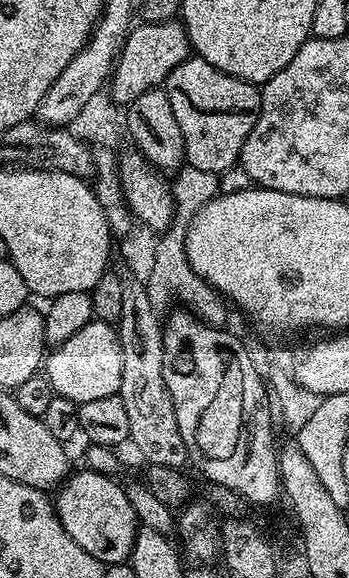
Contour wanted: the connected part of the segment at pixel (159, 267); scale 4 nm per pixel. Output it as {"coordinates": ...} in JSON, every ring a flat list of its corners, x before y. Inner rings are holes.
{"coordinates":[[184,163,181,169,176,171,174,178,175,180,173,179,171,184,174,195,174,218,171,227,168,227,156,241,152,274,145,282,150,297,151,313,154,317,164,319,170,309,168,302,171,292,173,292,175,297,183,301,180,303,189,307,202,322,214,328,221,328,226,325,225,321,229,318,230,307,227,305,226,299,212,285,194,272,185,252,186,234,189,231,191,220,202,207,220,193,219,176,201,168,195,168,189,163]]}

